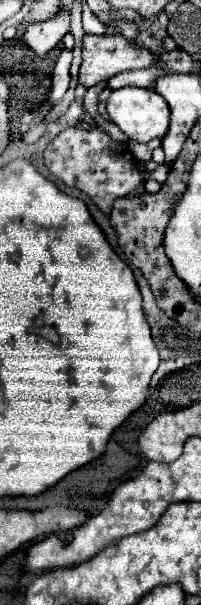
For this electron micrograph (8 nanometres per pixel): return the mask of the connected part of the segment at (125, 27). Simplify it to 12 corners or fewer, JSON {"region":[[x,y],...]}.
{"region":[[119,22],[109,26],[107,34],[123,34],[129,40],[137,38],[133,22]]}

